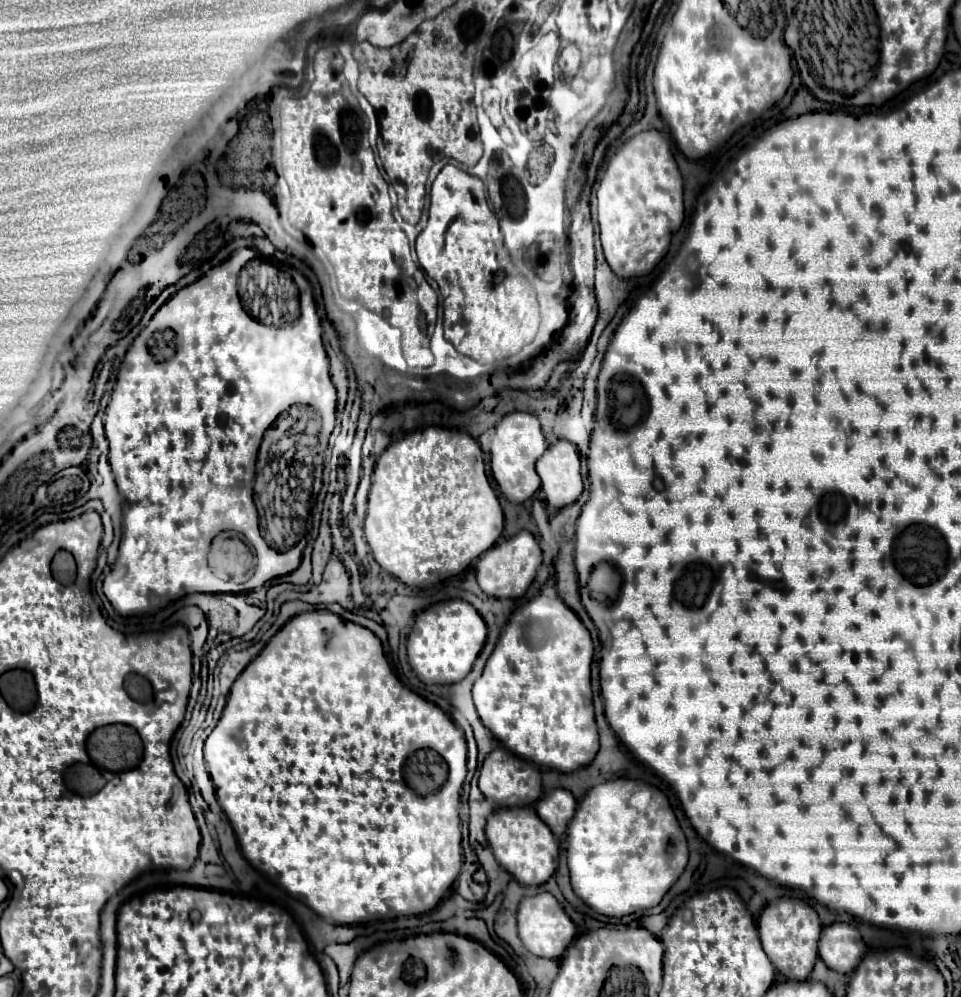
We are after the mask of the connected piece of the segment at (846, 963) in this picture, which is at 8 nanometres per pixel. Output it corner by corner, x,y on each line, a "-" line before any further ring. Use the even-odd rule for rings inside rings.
833,923
823,927
819,941
819,957
829,969
849,975
859,965
863,953
865,943
853,925

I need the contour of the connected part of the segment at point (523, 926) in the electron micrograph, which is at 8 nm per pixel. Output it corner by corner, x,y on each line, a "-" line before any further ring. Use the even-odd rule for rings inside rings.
537,893
533,897
521,899
519,911
517,911
517,929
523,945
533,955
547,957
547,959
559,959
578,934
575,923
567,917
561,903
551,893

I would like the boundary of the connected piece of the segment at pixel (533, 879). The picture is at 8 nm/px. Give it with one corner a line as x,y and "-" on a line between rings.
531,807
497,809
487,819
487,843
493,849
499,865
507,869
521,885
543,885
557,869
557,841
551,829
539,821
535,809

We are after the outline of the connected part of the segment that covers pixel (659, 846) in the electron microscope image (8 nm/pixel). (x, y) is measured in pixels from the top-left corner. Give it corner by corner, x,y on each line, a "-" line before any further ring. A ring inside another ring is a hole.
607,781
593,787
585,799
579,803
575,817
567,827
567,863
571,871
571,885
579,899
583,899
591,909
607,917
623,917
641,909
651,909
661,903
663,895
679,879
687,865
687,839
675,819
675,813
663,791
651,785
641,785
635,781
-
647,787
647,795
635,797
637,805
629,803
633,789

